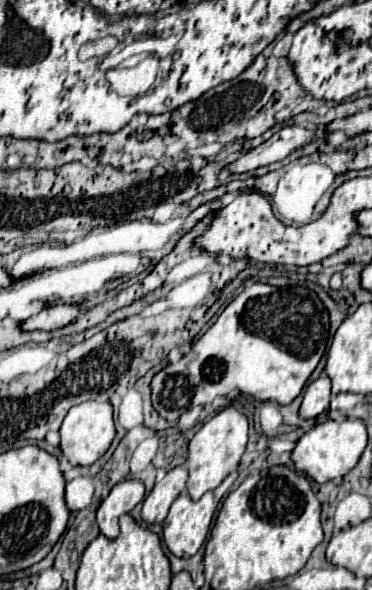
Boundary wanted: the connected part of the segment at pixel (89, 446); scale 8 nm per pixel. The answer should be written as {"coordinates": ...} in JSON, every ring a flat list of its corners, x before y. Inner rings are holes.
{"coordinates":[[88,401,72,407,64,417,60,427,60,449,68,457,72,465,92,465,98,461,110,447,114,439,114,421,112,421,112,405,108,401]]}

